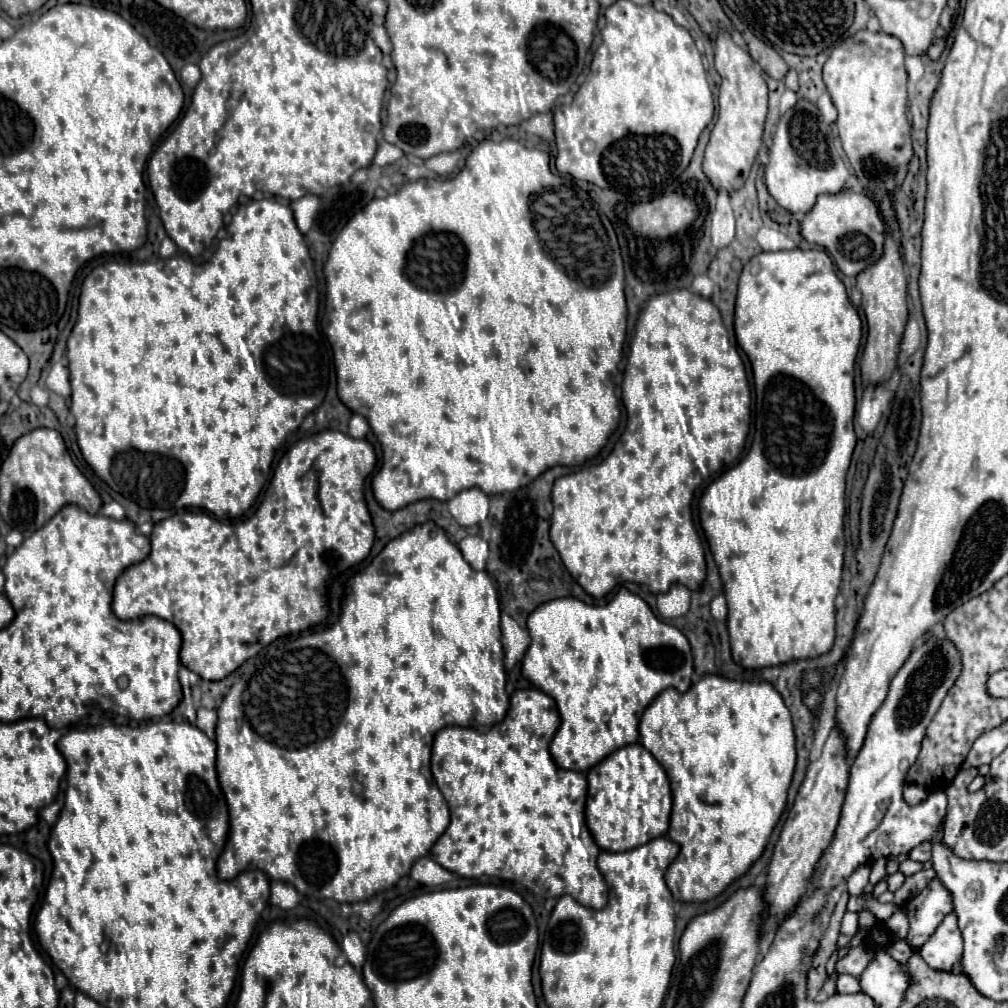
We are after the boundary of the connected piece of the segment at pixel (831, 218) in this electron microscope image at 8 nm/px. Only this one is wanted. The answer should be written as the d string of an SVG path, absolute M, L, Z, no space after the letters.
M855 176L847 181L845 192L821 194L817 198L815 206L801 220L801 234L807 242L825 248L835 266L851 278L873 266L883 256L885 222L879 214L877 204L863 192L860 181Z

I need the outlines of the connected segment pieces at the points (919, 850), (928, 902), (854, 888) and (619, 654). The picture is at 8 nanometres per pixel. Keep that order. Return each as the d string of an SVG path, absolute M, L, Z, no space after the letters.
M923 842L923 844L915 846L909 852L909 858L911 860L919 860L919 862L927 862L927 860L931 860L931 850L933 850L933 844L931 842Z
M933 878L919 896L907 902L905 910L909 914L909 934L905 942L919 950L943 922L943 918L953 912L953 900L945 886Z
M861 866L857 868L857 872L853 872L847 880L847 888L849 888L849 894L851 896L859 896L863 892L863 888L867 886L869 882L869 866Z
M619 588L615 598L605 606L589 606L577 598L557 598L539 606L527 620L531 646L523 658L523 676L549 694L559 708L561 726L551 742L553 760L567 770L587 772L621 744L635 744L639 740L641 712L665 690L677 688L687 692L693 676L693 656L687 638L675 628L661 622L649 604Z

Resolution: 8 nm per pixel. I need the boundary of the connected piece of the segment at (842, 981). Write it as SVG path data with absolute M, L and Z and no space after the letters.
M839 976L837 978L837 992L839 994L855 994L855 992L859 992L861 988L859 988L859 980L857 978L853 978L853 976Z

